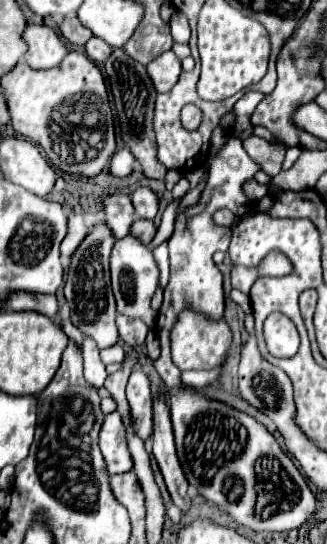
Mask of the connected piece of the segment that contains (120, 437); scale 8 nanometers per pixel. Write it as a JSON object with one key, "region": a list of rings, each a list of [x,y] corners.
{"region":[[[110,413],[100,429],[100,449],[108,463],[110,475],[126,473],[132,469],[132,457],[126,445],[126,433],[120,413]]]}

